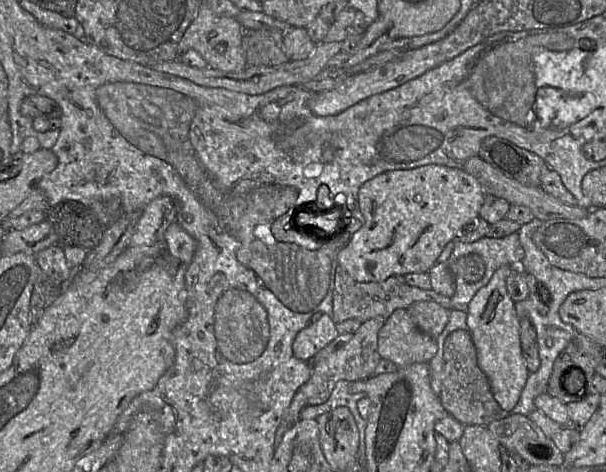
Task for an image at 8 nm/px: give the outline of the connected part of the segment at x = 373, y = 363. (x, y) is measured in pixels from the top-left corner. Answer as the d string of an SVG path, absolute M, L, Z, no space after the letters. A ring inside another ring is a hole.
M382 317L365 321L343 348L312 365L311 377L299 389L307 397L308 405L318 405L326 402L336 383L340 380L358 381L373 375L382 359L378 352L378 334L385 321L386 319Z

